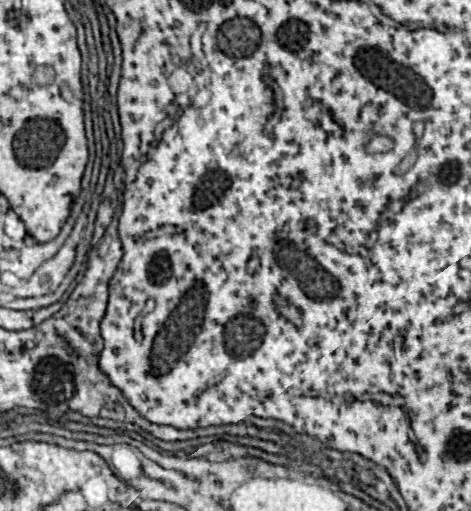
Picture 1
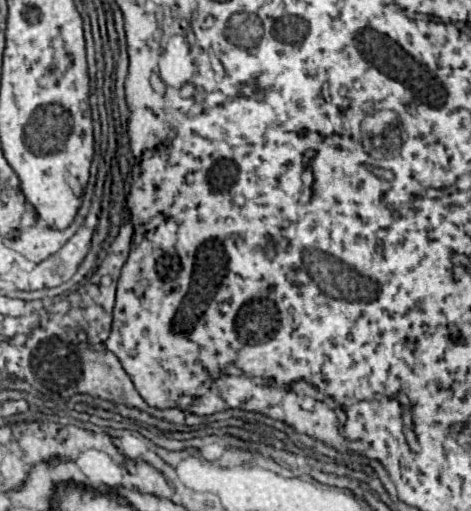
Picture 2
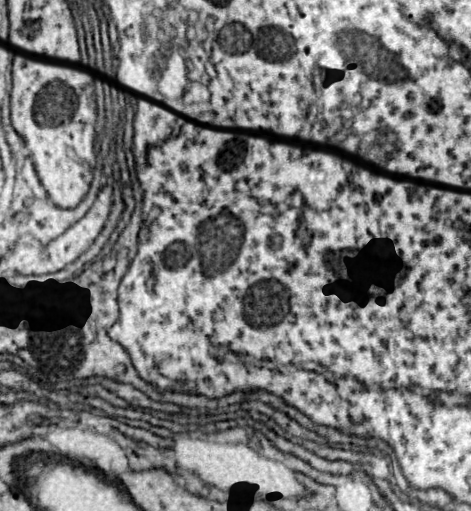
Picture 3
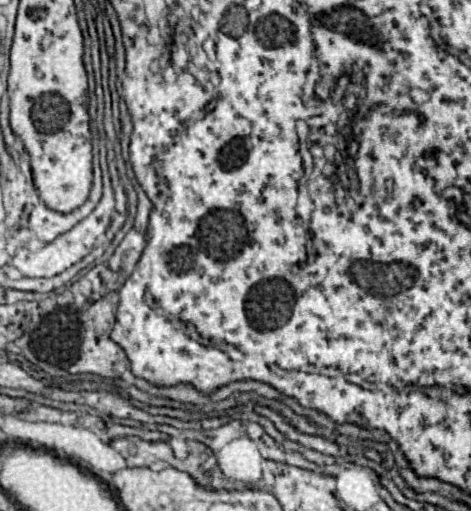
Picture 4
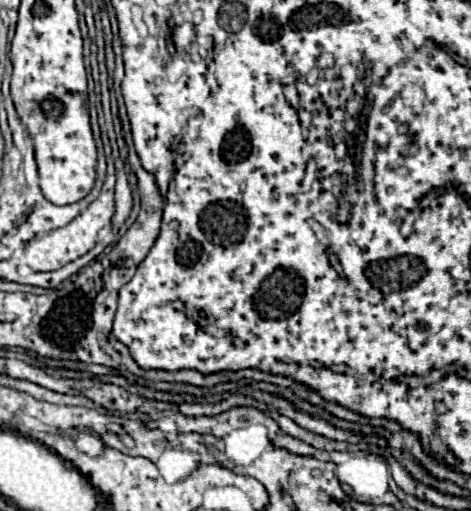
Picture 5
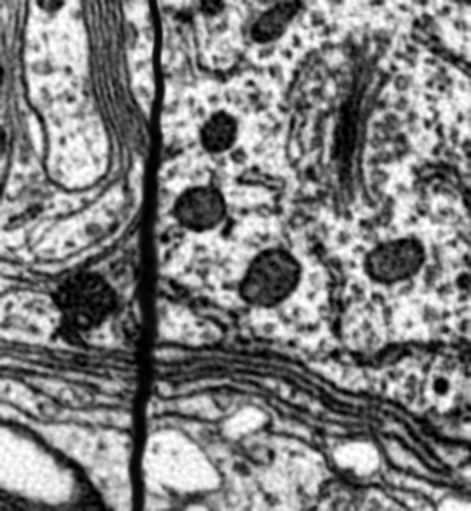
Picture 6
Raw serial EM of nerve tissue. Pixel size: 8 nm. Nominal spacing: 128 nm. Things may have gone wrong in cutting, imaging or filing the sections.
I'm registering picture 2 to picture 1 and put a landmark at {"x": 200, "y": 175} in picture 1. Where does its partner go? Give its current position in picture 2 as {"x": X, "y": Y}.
{"x": 207, "y": 169}

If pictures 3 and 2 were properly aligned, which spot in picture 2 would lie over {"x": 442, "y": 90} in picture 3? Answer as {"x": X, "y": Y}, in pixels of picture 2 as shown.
{"x": 446, "y": 78}

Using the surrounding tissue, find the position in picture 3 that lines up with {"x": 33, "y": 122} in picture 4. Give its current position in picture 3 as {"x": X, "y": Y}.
{"x": 39, "y": 106}

